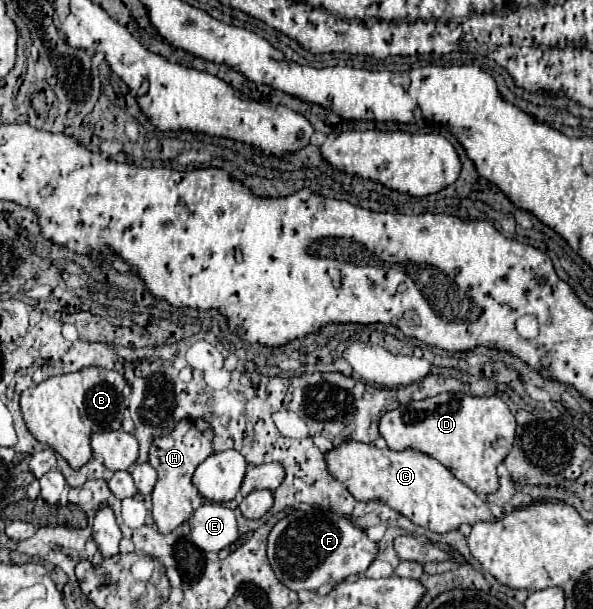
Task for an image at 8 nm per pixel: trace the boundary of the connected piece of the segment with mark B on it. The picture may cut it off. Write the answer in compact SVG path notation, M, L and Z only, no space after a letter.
M84 368L82 372L72 372L64 376L52 376L34 388L28 388L22 392L20 406L24 414L24 422L30 430L30 434L40 442L56 450L74 470L82 468L92 458L90 448L90 436L92 432L110 432L110 430L122 430L122 416L124 416L124 396L122 390L126 386L126 380L122 374L106 368Z

